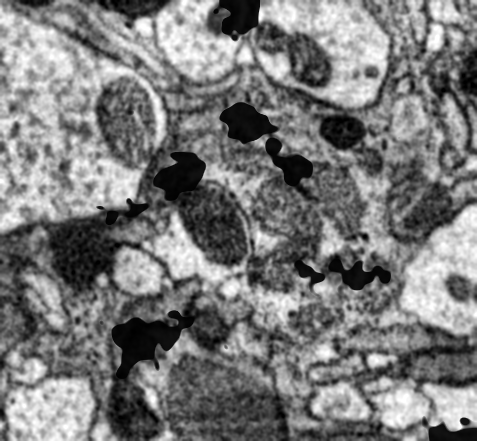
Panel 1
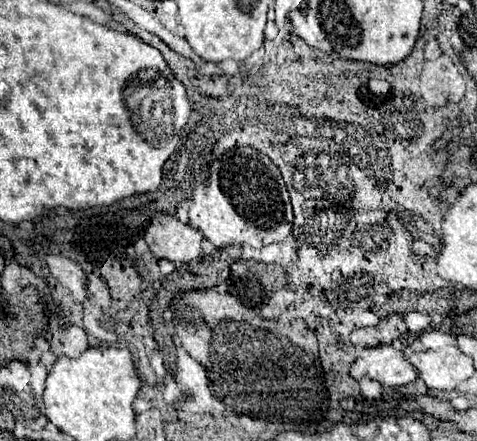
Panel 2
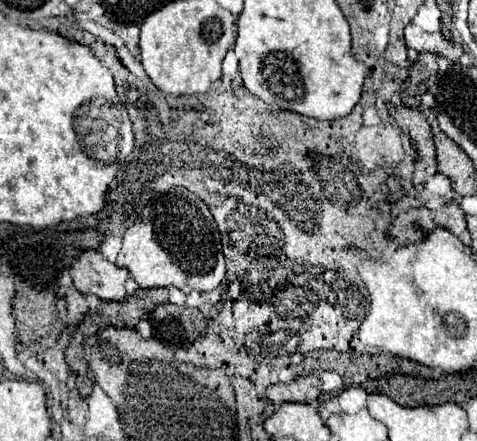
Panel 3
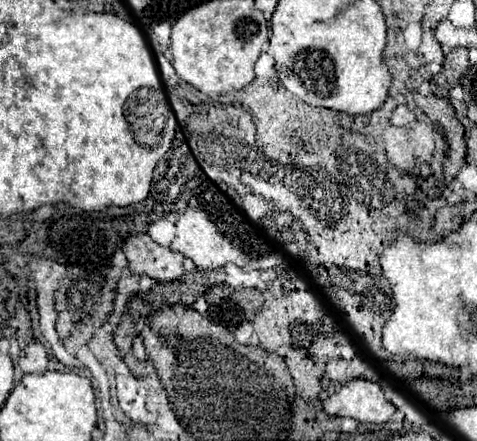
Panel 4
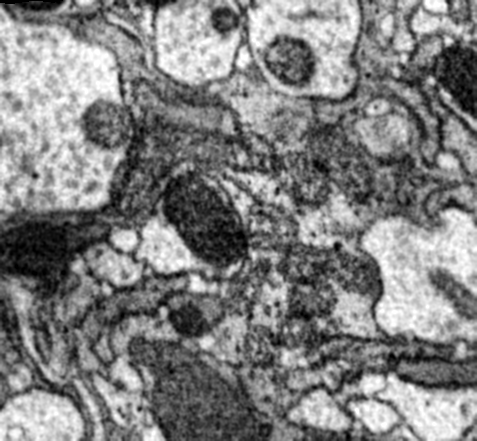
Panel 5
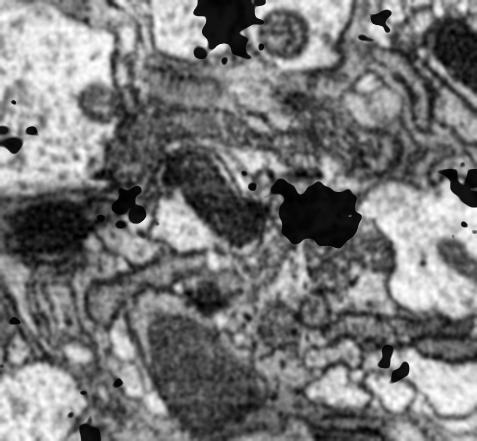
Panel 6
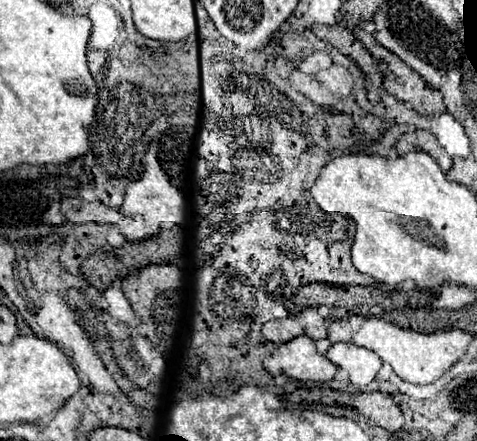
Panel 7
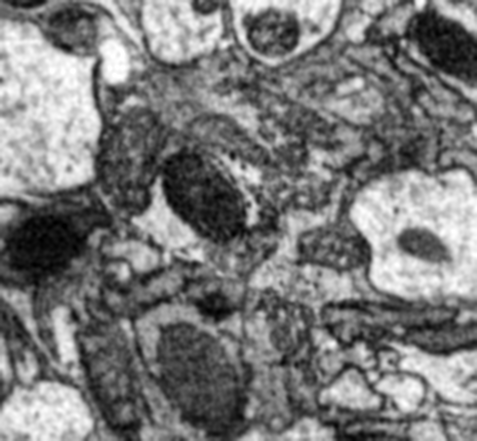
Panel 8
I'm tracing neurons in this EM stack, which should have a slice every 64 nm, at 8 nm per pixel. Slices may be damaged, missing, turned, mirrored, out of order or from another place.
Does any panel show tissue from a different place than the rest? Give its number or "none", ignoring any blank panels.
none

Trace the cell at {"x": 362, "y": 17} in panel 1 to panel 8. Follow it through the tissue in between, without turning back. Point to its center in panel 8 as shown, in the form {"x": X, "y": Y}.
{"x": 285, "y": 0}

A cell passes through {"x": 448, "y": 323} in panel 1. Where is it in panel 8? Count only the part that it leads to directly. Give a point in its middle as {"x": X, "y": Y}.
{"x": 435, "y": 235}

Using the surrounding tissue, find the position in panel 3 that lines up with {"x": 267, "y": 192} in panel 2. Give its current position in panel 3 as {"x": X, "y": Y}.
{"x": 200, "y": 243}

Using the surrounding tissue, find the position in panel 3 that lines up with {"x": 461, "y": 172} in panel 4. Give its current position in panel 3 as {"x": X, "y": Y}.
{"x": 426, "y": 172}

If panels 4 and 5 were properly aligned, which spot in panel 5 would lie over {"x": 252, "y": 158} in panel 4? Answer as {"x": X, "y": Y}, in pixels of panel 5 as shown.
{"x": 232, "y": 155}

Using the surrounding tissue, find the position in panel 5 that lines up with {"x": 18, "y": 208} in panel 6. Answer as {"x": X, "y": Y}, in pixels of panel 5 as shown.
{"x": 0, "y": 222}

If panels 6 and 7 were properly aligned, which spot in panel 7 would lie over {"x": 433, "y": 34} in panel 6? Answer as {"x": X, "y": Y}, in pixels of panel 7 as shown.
{"x": 388, "y": 14}

